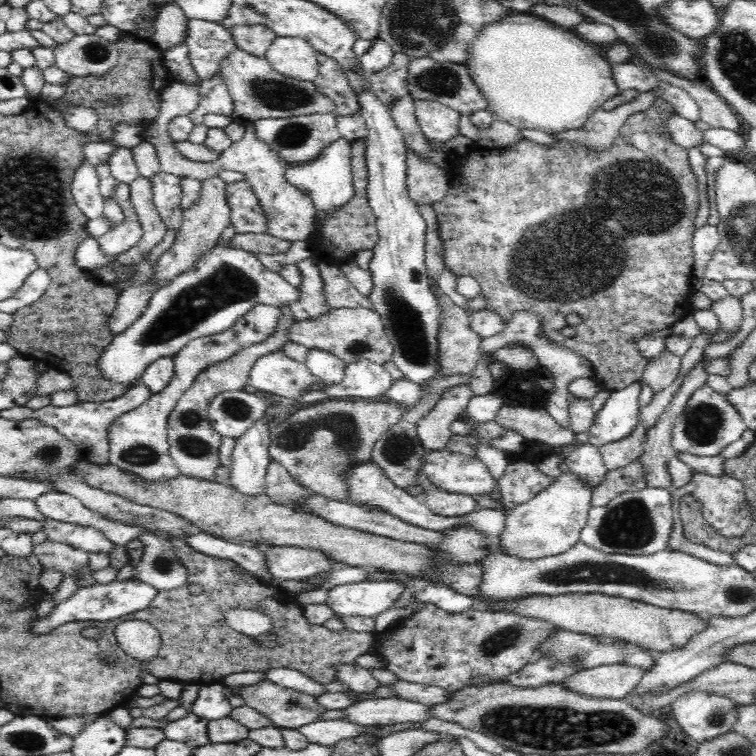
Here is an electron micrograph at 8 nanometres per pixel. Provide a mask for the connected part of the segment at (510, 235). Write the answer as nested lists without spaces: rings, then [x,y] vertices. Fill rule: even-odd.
[[[655,98],[650,108],[636,112],[628,118],[624,127],[620,128],[620,134],[616,136],[612,148],[606,148],[604,152],[594,152],[582,144],[568,142],[564,139],[558,144],[547,147],[524,139],[508,148],[482,150],[475,146],[472,148],[472,152],[466,152],[466,154],[448,154],[449,175],[451,173],[459,174],[463,184],[457,187],[450,185],[446,196],[433,204],[438,225],[440,225],[445,268],[457,277],[474,277],[481,286],[481,294],[486,297],[486,309],[496,311],[502,317],[504,324],[513,312],[530,311],[530,313],[534,313],[542,323],[544,335],[550,341],[564,345],[569,350],[574,350],[577,354],[584,356],[592,365],[594,380],[600,387],[609,391],[628,388],[628,385],[641,380],[644,368],[648,366],[650,354],[638,344],[638,340],[645,333],[672,327],[675,322],[692,315],[695,311],[689,304],[688,298],[694,291],[691,282],[695,254],[691,240],[696,228],[694,220],[696,220],[700,204],[700,194],[698,193],[698,179],[690,166],[689,150],[676,145],[665,126],[669,117],[674,114],[676,114],[675,111],[666,100]],[[568,314],[578,314],[582,318],[582,322],[575,327],[576,335],[572,338],[567,338],[562,334],[562,328],[569,326],[566,321]]]

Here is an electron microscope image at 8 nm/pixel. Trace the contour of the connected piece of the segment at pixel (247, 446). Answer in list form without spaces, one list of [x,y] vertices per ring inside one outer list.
[[[262,418],[236,440],[228,482],[241,494],[258,496],[265,492],[264,478],[271,462],[268,452],[271,429]]]

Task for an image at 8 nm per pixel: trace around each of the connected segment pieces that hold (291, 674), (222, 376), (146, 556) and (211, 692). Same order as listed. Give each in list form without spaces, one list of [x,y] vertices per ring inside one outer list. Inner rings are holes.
[[[269,668],[263,670],[263,675],[274,684],[308,694],[310,696],[322,696],[326,694],[324,684],[320,684],[314,678],[304,676],[304,673],[291,668]]]
[[[280,306],[280,309],[283,315],[278,320],[274,332],[266,340],[241,348],[242,350],[236,352],[236,356],[230,356],[228,360],[208,365],[200,371],[192,386],[187,391],[183,391],[180,400],[168,417],[167,424],[169,451],[179,468],[180,475],[204,480],[212,478],[216,467],[219,466],[219,450],[223,436],[216,432],[216,429],[212,426],[212,421],[209,419],[210,403],[222,392],[243,389],[249,380],[252,365],[258,359],[266,354],[283,350],[282,346],[289,341],[288,330],[294,320],[293,312],[289,306]]]
[[[140,534],[140,541],[146,543],[142,560],[137,567],[129,563],[117,574],[116,581],[131,580],[136,574],[156,591],[172,591],[188,584],[189,571],[178,557],[174,545],[161,536]]]
[[[222,682],[201,683],[201,685],[191,712],[208,720],[228,717],[234,708],[224,696],[226,686]]]

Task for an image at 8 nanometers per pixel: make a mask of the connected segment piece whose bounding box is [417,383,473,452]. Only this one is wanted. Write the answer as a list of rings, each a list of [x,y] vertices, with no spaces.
[[[471,383],[445,388],[435,407],[418,422],[419,439],[425,449],[431,452],[447,446],[453,435],[450,424],[466,410],[472,396]]]

